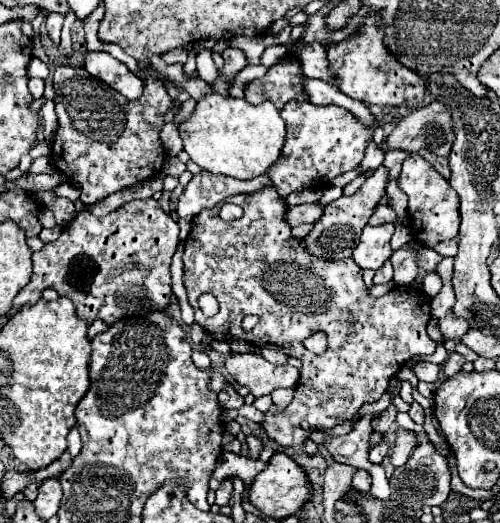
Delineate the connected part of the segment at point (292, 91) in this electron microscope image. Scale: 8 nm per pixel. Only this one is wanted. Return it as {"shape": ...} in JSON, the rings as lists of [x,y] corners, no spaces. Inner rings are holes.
{"shape":[[[288,56],[280,64],[272,66],[264,78],[252,80],[246,86],[244,98],[250,104],[270,100],[278,110],[282,110],[288,100],[306,100],[306,94],[302,92],[300,64],[292,56]]]}

